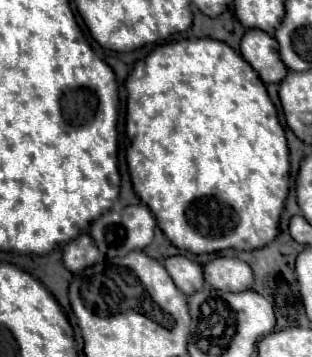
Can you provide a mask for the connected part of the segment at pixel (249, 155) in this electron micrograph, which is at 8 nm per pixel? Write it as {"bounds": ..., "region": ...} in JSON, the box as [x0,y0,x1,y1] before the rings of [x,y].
{"bounds":[126,40,290,254],"region":[[[220,40],[168,42],[134,64],[126,78],[126,90],[126,152],[132,186],[152,210],[166,238],[176,248],[194,254],[212,254],[228,248],[250,252],[272,242],[288,196],[290,162],[284,128],[252,66]]]}

